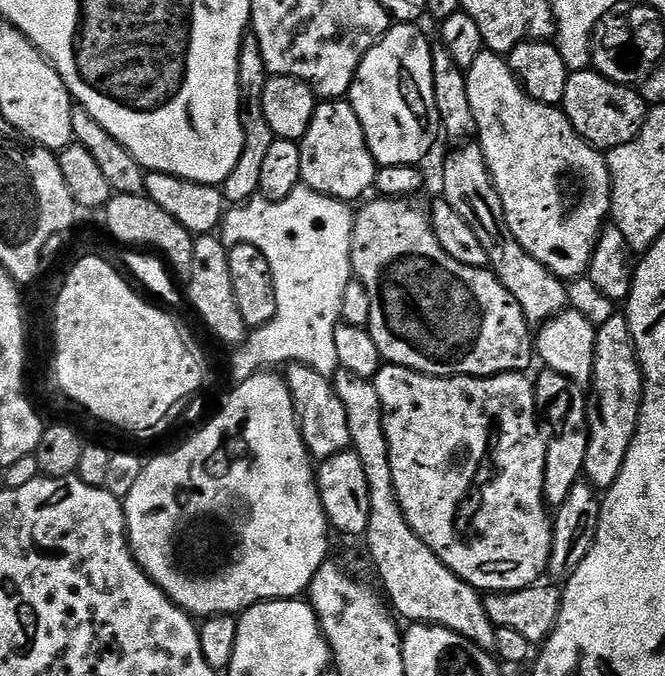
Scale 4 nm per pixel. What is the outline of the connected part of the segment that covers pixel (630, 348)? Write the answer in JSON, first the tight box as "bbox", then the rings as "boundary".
{"bbox":[582,314,644,490],"boundary":[[[617,314],[606,318],[606,322],[596,330],[596,357],[586,425],[588,445],[582,473],[583,479],[593,488],[607,490],[614,486],[636,433],[642,397],[644,374],[640,370],[640,358],[636,354],[636,344],[632,341],[627,315]]]}

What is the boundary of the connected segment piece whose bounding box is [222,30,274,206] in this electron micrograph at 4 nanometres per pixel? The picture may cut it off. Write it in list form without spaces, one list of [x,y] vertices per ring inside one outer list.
[[[245,32],[238,50],[238,82],[240,83],[240,121],[244,131],[242,158],[238,158],[238,166],[230,170],[230,178],[223,182],[224,199],[229,205],[246,204],[260,191],[262,182],[262,165],[274,139],[270,130],[270,122],[266,122],[266,114],[262,110],[262,90],[266,90],[266,82],[270,73],[266,62],[262,62],[262,50],[258,46],[255,32]]]

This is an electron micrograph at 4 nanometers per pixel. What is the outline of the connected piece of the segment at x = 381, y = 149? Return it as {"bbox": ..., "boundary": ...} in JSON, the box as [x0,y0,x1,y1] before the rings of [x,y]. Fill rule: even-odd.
{"bbox":[346,22,442,168],"boundary":[[[416,22],[411,24],[393,23],[392,27],[388,29],[388,33],[362,58],[362,62],[356,71],[354,82],[350,86],[346,97],[348,103],[354,106],[354,112],[358,114],[358,122],[362,122],[362,130],[366,136],[366,146],[370,150],[372,157],[376,159],[377,165],[379,165],[380,168],[385,168],[386,166],[406,166],[407,164],[419,165],[421,163],[420,160],[426,159],[428,151],[435,146],[436,139],[441,139],[442,136],[438,106],[434,102],[434,66],[432,65],[432,50],[434,44],[433,41],[428,41],[427,34],[424,33],[420,27],[421,25]]]}

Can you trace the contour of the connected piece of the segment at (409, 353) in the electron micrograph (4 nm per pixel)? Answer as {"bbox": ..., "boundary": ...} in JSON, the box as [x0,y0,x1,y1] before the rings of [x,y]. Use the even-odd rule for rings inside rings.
{"bbox":[352,198,534,376],"boundary":[[[375,198],[369,199],[361,212],[355,213],[352,221],[352,271],[355,279],[368,287],[370,294],[370,322],[368,333],[374,338],[374,346],[378,346],[381,357],[387,363],[397,364],[427,376],[497,376],[503,372],[524,372],[527,364],[534,360],[534,332],[528,319],[522,314],[522,306],[514,302],[514,294],[502,286],[502,282],[495,272],[488,268],[475,268],[462,266],[462,262],[454,262],[446,250],[438,242],[432,232],[432,222],[427,215],[424,216],[416,208],[407,208],[405,201],[400,198]]]}

